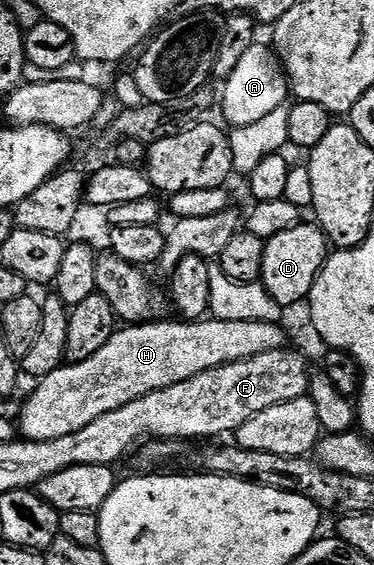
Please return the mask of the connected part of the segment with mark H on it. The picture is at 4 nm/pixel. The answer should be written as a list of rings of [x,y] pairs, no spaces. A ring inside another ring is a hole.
[[[205,317],[200,321],[165,323],[166,321],[150,321],[136,325],[125,325],[114,331],[111,341],[99,349],[87,361],[69,363],[55,373],[36,384],[33,396],[24,400],[19,416],[19,431],[26,440],[38,443],[51,441],[55,437],[67,437],[103,417],[103,413],[119,410],[123,405],[135,401],[144,395],[155,393],[159,389],[167,389],[171,385],[179,385],[179,381],[187,381],[207,369],[215,369],[219,365],[227,365],[235,361],[243,361],[247,357],[255,357],[259,353],[279,351],[286,346],[285,335],[275,323],[263,321],[223,321]]]

